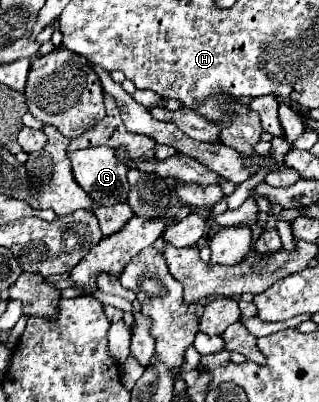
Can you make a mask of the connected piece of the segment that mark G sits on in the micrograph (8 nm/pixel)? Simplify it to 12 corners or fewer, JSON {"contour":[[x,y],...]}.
{"contour":[[113,148],[67,156],[95,204],[127,202],[127,164]]}

